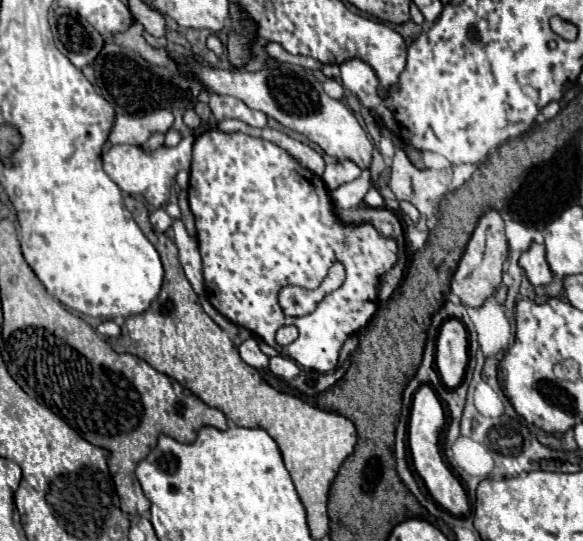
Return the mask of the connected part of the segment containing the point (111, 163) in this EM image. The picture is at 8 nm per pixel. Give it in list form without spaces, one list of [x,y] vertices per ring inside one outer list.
[[[188,136],[177,146],[163,145],[152,153],[144,152],[139,146],[113,145],[108,152],[102,155],[103,168],[106,170],[106,174],[120,186],[122,192],[128,192],[132,196],[144,196],[146,202],[150,202],[154,208],[158,208],[158,206],[166,204],[178,170],[190,168],[192,144],[194,144],[194,138]]]

